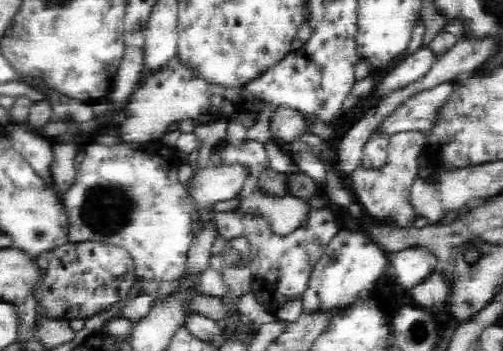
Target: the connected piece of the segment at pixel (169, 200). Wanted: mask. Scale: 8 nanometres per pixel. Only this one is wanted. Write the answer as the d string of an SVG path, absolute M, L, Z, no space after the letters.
M161 142L146 148L95 143L83 149L84 160L77 168L72 188L64 196L64 213L69 227L67 242L96 241L100 244L115 244L124 248L134 261L136 280L178 280L187 270L187 254L193 239L191 212L196 208L186 186L178 181L178 167L185 161L179 158L174 148Z

